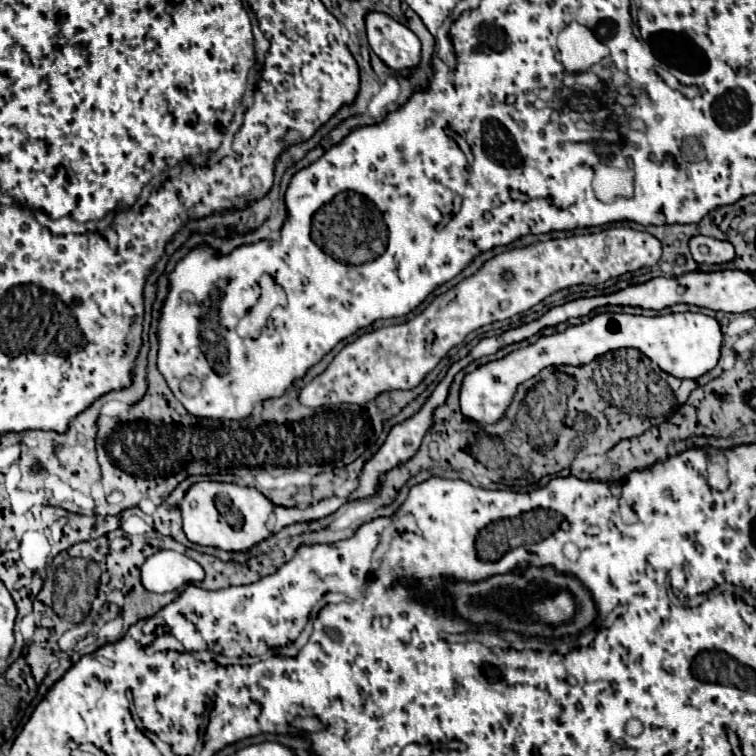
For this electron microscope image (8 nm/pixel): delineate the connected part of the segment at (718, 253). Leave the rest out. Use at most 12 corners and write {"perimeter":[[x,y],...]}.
{"perimeter":[[693,236],[689,250],[697,264],[735,258],[727,240]]}

